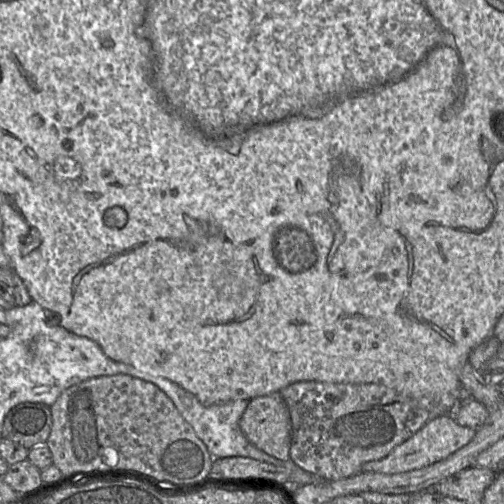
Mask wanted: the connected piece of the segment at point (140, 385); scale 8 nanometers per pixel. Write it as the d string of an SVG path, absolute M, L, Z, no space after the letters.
M126 374L112 376L99 376L72 385L61 393L58 399L50 406L52 426L46 441L52 454L52 464L60 471L62 476L76 471L105 470L105 469L133 469L151 475L160 480L173 483L191 483L209 475L212 469L214 457L209 453L204 442L197 436L192 426L183 418L172 400L155 384Z

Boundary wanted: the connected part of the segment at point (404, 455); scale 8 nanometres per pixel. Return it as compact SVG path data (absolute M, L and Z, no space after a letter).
M453 414L438 416L427 422L406 441L396 446L384 458L365 463L361 472L396 474L426 467L446 459L452 453L467 445L475 436L476 431L476 429L459 425Z

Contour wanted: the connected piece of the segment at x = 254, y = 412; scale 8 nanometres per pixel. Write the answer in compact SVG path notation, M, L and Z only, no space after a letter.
M280 392L251 399L239 426L254 446L281 461L290 460L292 425Z

